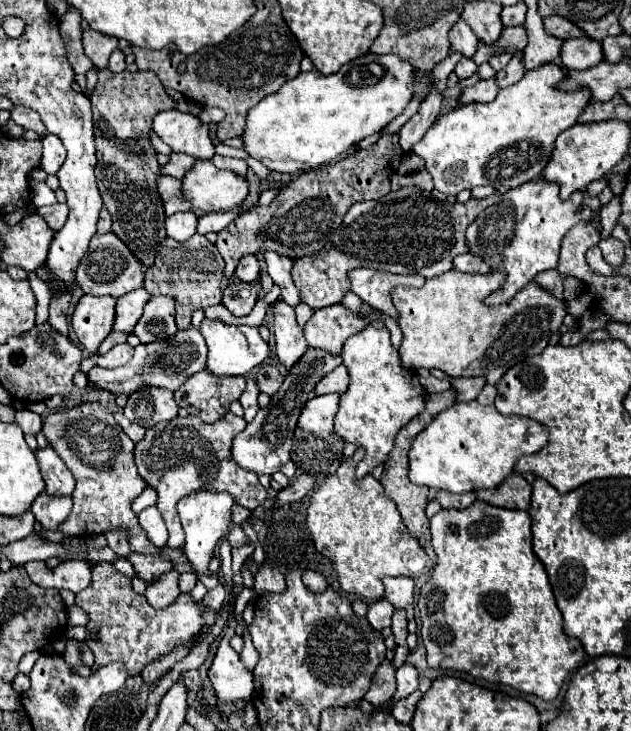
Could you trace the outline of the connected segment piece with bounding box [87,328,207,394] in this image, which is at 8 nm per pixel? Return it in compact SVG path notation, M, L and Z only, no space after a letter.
M189 328L189 330L179 330L169 340L139 344L135 348L135 356L127 362L127 366L119 366L119 368L113 368L113 370L93 368L87 376L95 386L105 388L113 394L119 394L119 392L131 394L133 390L141 388L141 386L149 386L149 384L175 390L189 376L193 376L195 372L201 372L205 368L205 362L207 362L207 344L205 344L205 340L203 340L203 336L197 328Z

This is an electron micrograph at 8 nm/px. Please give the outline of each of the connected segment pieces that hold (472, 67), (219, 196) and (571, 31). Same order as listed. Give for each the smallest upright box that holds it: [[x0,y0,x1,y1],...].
[[455,58,477,80],[183,160,249,212],[543,16,587,40]]

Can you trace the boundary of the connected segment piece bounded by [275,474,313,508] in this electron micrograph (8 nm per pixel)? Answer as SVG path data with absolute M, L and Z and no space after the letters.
M301 474L301 476L297 476L287 488L283 488L283 490L277 494L275 508L283 506L283 504L289 504L289 502L297 502L297 500L301 500L311 488L313 488L313 478L311 478L309 474Z

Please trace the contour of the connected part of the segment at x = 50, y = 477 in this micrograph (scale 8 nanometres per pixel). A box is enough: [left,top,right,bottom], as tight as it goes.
[35,446,75,496]

